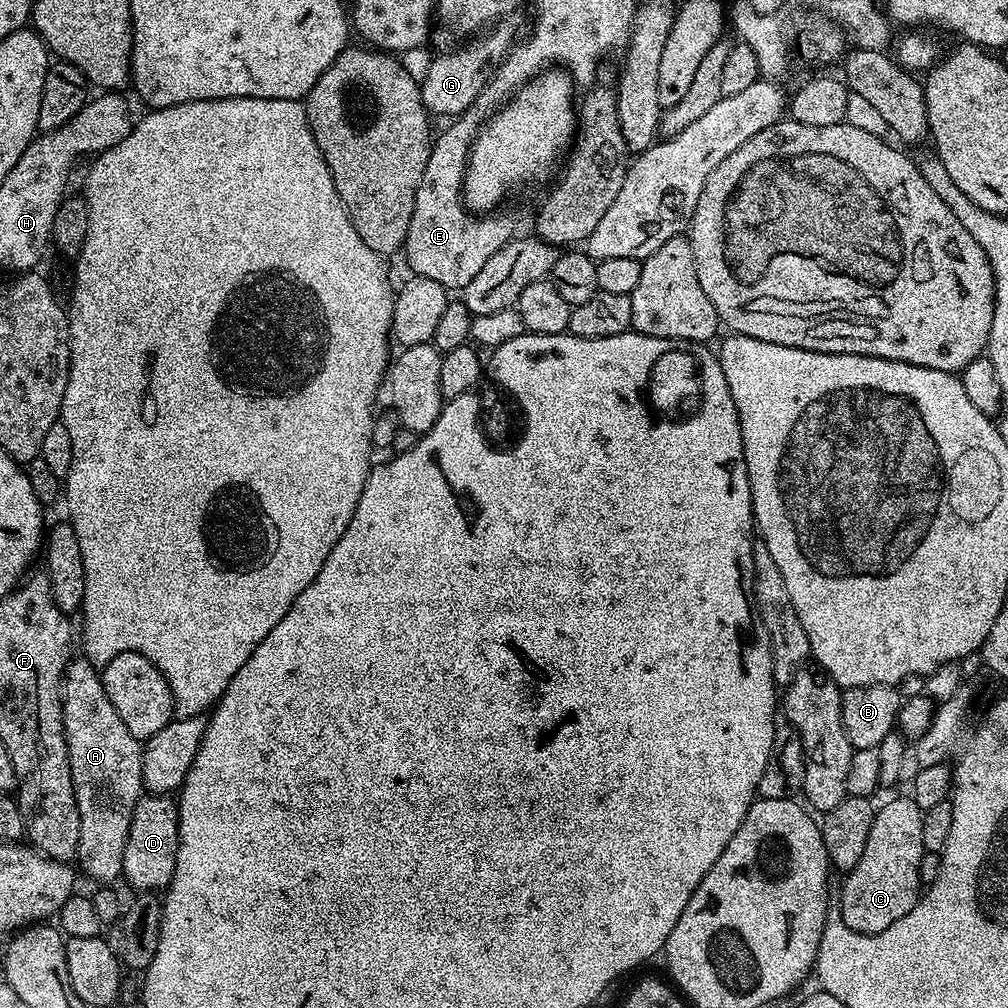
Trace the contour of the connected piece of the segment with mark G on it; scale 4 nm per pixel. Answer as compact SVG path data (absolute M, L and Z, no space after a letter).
M500 22L491 30L469 39L463 46L437 55L430 62L430 70L425 80L419 83L425 108L433 117L455 118L465 112L474 102L474 98L478 98L478 94L496 73L501 62L507 58L513 44L511 26L508 22Z

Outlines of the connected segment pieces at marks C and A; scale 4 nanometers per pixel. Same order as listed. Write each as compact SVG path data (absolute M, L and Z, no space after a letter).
M912 798L888 800L884 808L876 808L870 838L866 838L866 850L862 850L858 866L854 866L854 870L843 877L844 889L840 892L839 911L846 926L855 932L878 934L914 910L918 899L916 866L925 853L922 842L923 817L923 811L917 808Z
M86 658L73 659L69 663L68 668L64 672L64 683L62 685L62 695L64 698L64 737L66 738L66 746L68 747L68 757L70 758L70 774L74 782L74 790L76 791L76 805L78 806L78 864L84 867L84 872L94 879L100 880L96 882L116 882L112 880L120 880L122 876L122 854L126 846L126 838L130 830L130 822L132 821L132 811L137 800L142 795L142 758L144 757L144 749L141 741L134 738L134 734L130 734L130 730L126 730L126 726L122 722L122 718L118 718L118 710L114 710L110 698L106 698L106 690L104 683L100 680L100 672L97 665L91 664Z

